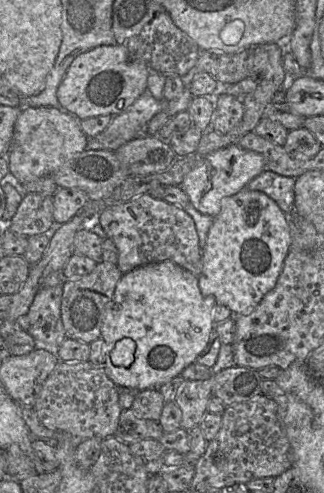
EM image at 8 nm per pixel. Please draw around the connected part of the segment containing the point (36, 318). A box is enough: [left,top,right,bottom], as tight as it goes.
[27,283,67,354]

